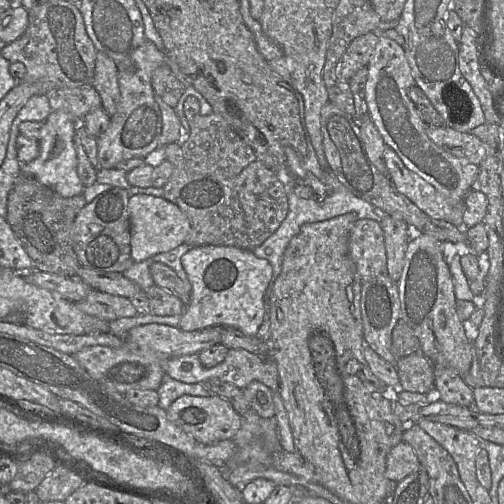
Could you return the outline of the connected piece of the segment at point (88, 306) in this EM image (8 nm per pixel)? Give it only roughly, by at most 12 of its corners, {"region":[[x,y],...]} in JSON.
{"region":[[92,290],[76,304],[109,323],[138,315],[130,299]]}

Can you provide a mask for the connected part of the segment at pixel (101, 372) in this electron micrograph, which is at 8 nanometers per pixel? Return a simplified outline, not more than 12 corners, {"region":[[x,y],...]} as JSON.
{"region":[[213,326],[131,328],[74,356],[110,390],[158,390],[165,362],[221,343]]}

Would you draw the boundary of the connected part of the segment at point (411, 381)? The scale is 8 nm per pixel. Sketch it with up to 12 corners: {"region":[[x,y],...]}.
{"region":[[421,352],[398,359],[403,390],[435,389],[433,363]]}

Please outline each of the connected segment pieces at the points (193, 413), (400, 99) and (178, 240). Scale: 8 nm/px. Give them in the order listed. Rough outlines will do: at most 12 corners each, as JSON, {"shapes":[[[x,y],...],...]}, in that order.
{"shapes":[[[216,394],[182,395],[169,421],[205,445],[232,439],[242,417]],[[381,35],[365,110],[407,169],[464,199],[478,165],[427,135],[403,46]],[[162,197],[129,199],[136,263],[185,244],[190,221]]]}

